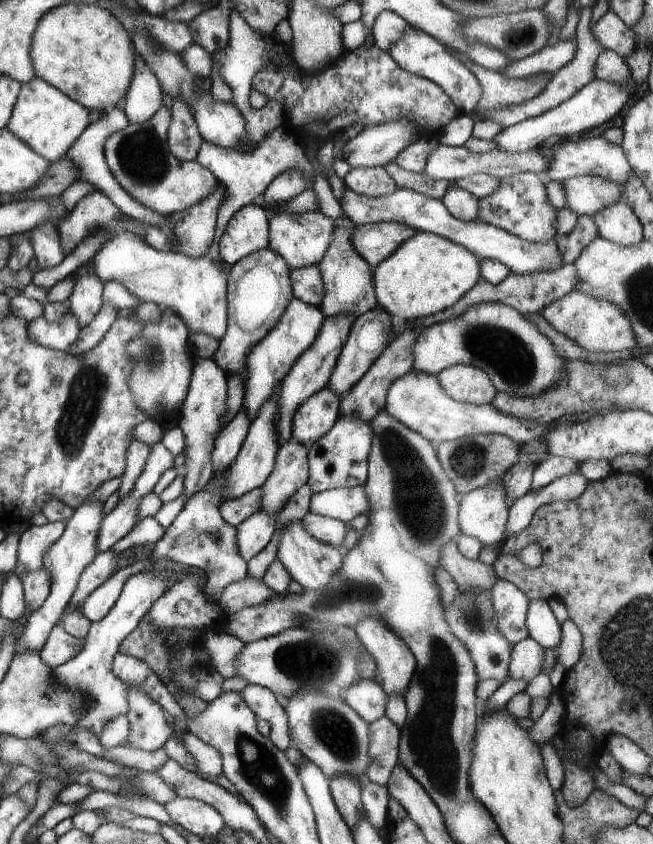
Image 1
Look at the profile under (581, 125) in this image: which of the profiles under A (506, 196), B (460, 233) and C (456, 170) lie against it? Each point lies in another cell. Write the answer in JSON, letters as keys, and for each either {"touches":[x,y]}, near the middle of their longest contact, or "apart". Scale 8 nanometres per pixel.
{"A":"apart","B":"apart","C":{"touches":[513,152]}}

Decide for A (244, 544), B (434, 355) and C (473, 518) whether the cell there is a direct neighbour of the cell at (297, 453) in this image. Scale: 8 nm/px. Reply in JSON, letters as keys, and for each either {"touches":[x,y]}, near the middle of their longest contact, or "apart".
{"A":{"touches":[267,511]},"B":"apart","C":"apart"}

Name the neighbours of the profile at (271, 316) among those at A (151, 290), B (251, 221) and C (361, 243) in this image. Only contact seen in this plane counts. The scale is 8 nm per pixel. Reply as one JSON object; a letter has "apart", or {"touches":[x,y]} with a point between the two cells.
{"A":{"touches":[225,302]},"B":{"touches":[247,253]},"C":"apart"}

